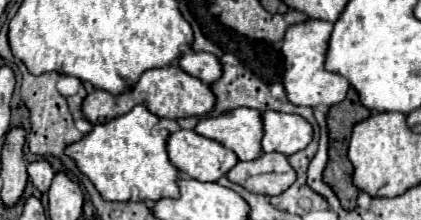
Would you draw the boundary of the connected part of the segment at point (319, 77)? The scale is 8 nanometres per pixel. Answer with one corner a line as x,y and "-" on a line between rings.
308,20
302,24
294,24
288,28
282,54
286,60
286,70
284,70
284,88
288,94
288,100
296,106
334,106
340,104
346,98
346,92
350,88
350,82
334,72
328,72
324,68
326,62
326,50
328,50
328,40
332,34
334,24
324,22
324,20

